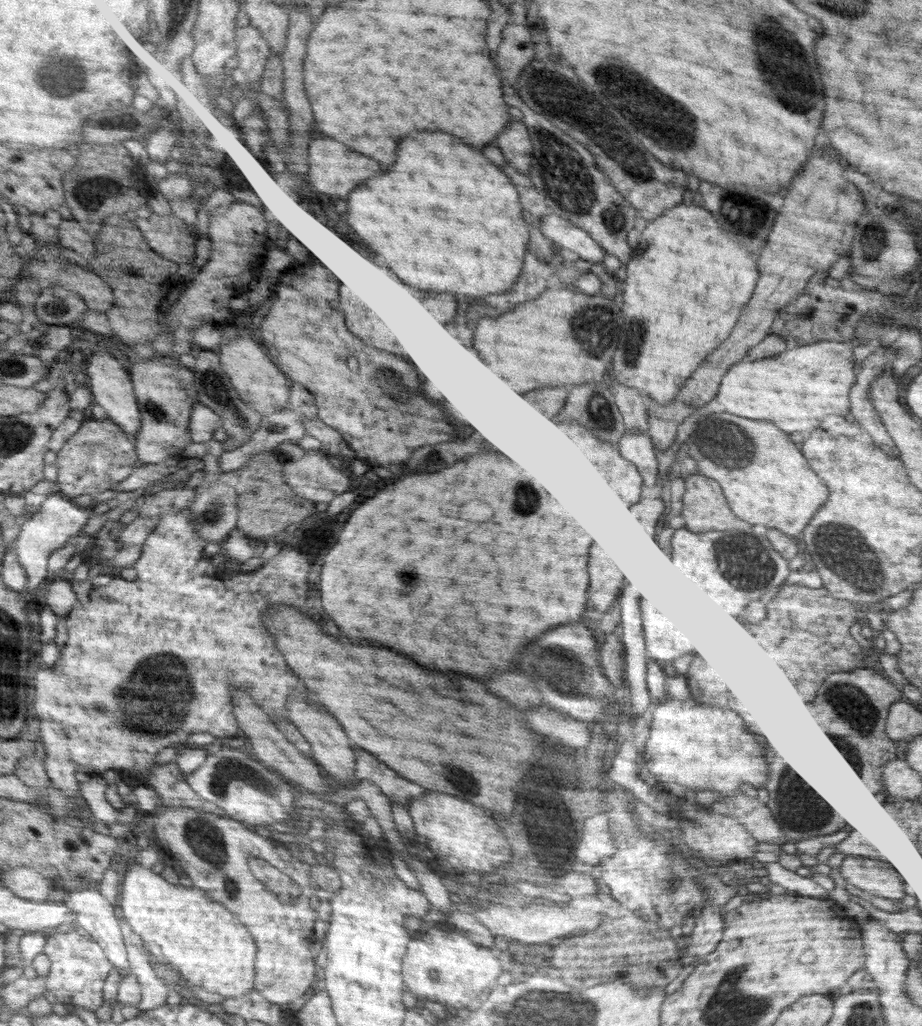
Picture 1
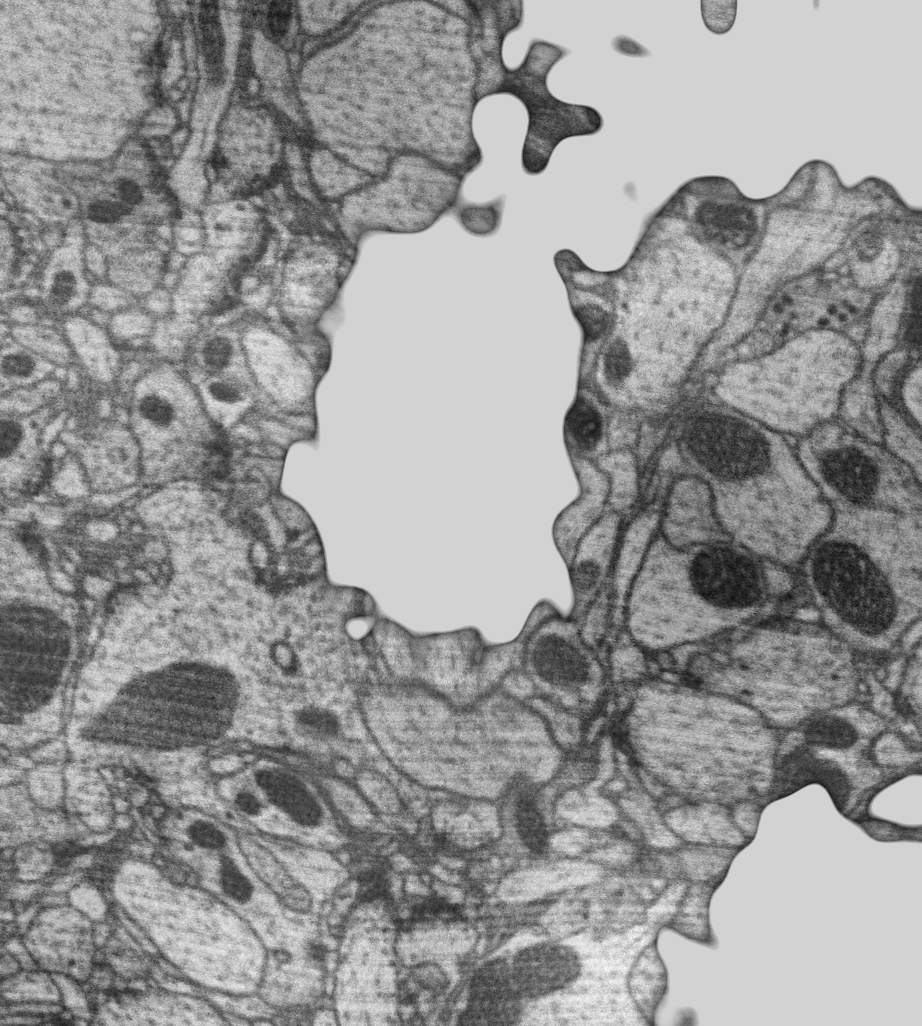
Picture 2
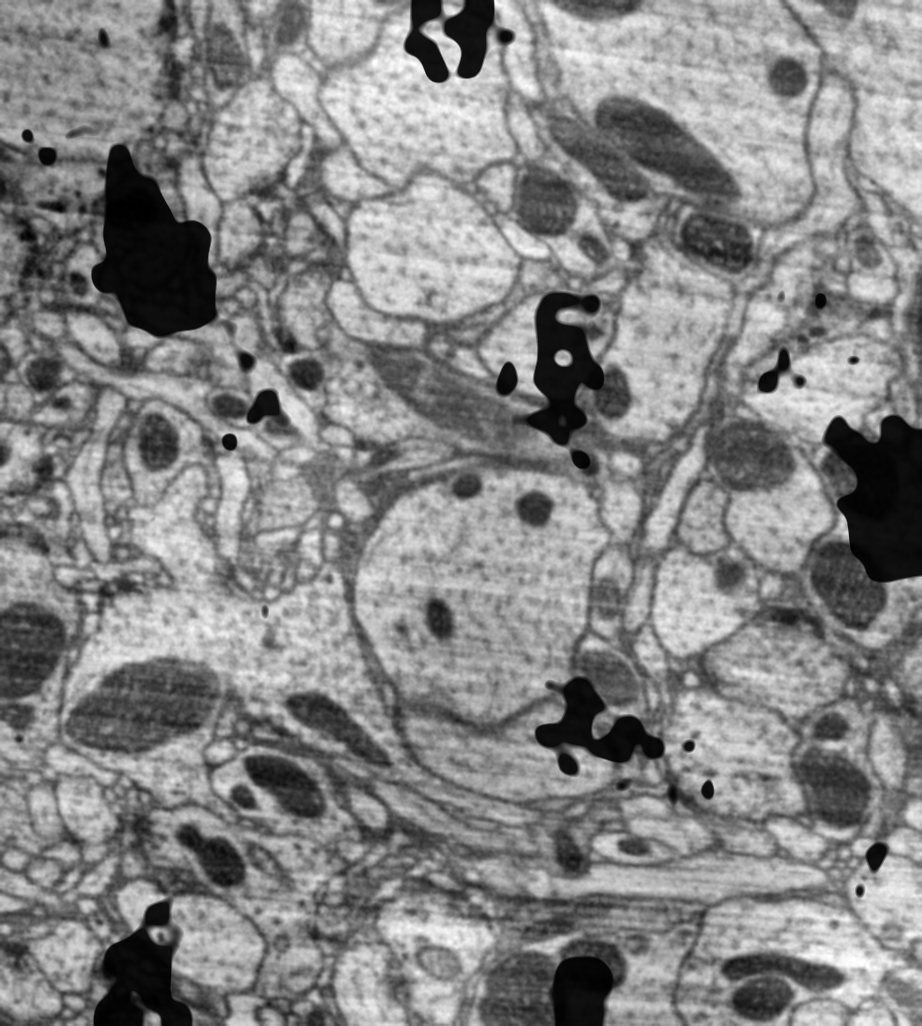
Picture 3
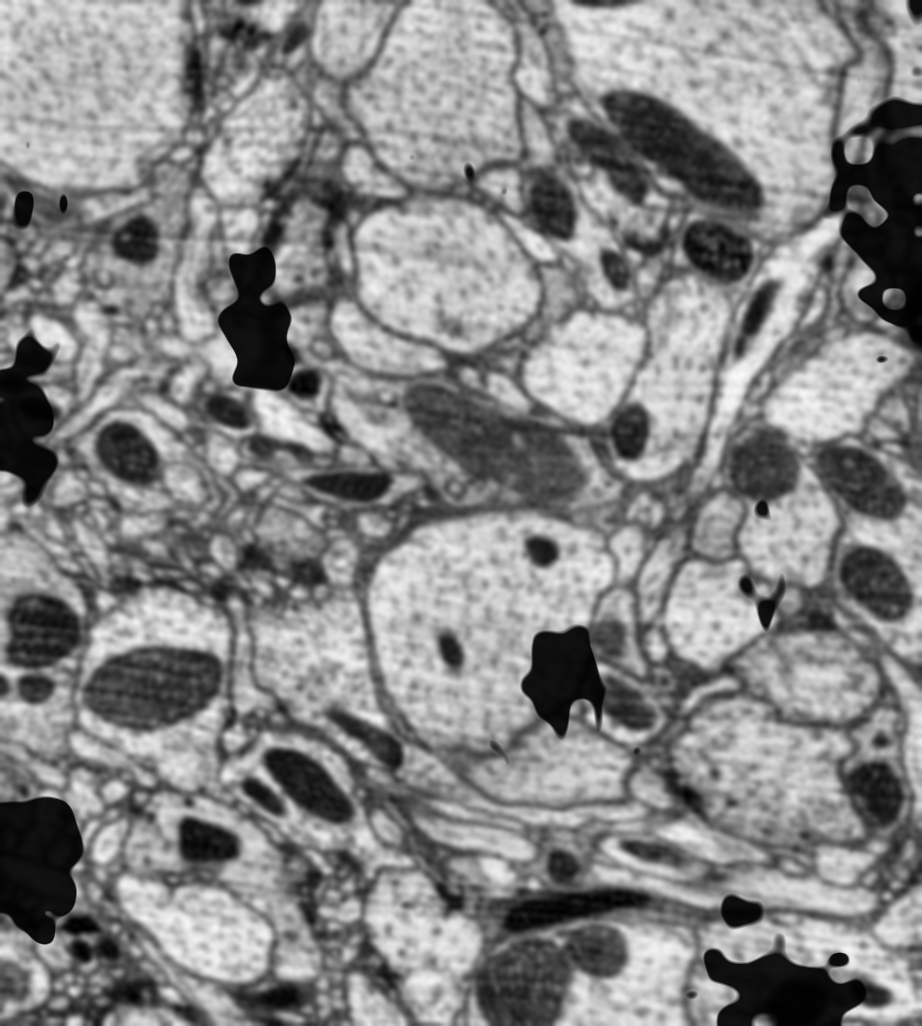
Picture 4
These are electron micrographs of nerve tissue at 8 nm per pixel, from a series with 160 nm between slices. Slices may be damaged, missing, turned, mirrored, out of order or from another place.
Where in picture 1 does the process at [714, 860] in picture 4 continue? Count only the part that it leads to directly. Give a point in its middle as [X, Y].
[597, 842]

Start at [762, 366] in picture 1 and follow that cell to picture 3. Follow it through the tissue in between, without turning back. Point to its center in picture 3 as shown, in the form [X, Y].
[824, 397]

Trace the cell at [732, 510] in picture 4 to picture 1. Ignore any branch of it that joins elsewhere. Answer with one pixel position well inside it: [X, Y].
[705, 507]

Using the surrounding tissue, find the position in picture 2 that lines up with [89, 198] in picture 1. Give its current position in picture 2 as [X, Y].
[97, 196]

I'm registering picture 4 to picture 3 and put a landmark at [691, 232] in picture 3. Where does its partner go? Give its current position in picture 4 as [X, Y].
[698, 229]

